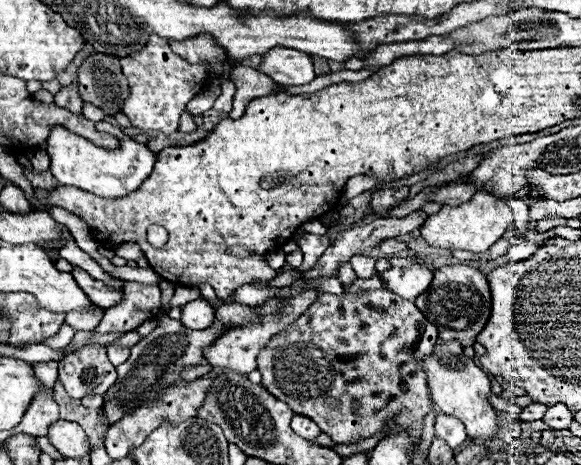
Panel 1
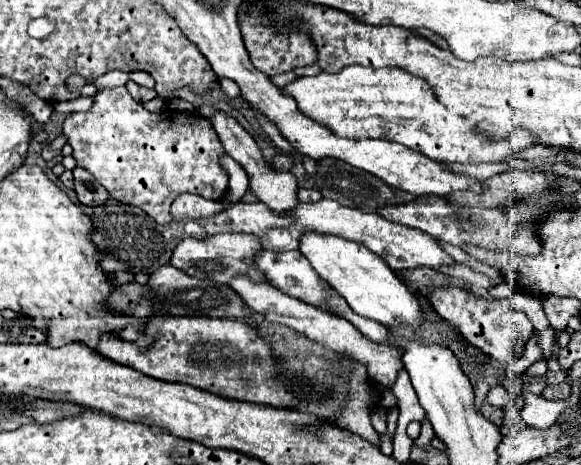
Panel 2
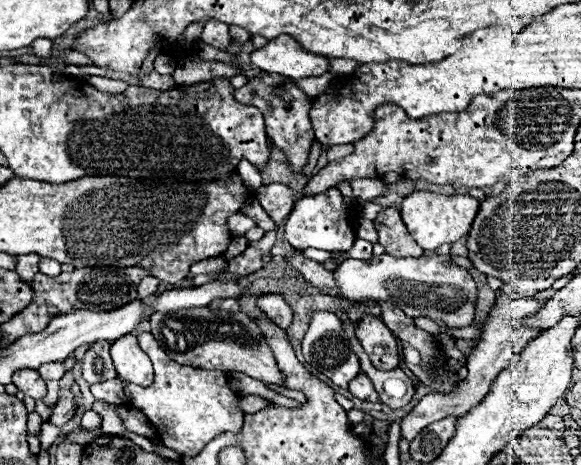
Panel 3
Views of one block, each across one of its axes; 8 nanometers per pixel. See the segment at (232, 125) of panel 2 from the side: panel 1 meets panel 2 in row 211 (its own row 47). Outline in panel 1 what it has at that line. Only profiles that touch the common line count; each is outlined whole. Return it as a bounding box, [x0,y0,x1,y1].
[256,48,314,86]

